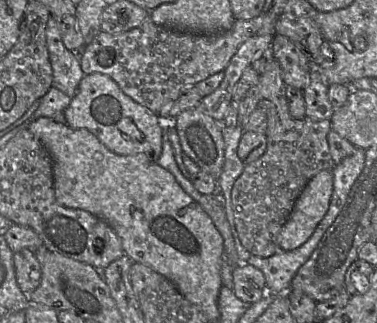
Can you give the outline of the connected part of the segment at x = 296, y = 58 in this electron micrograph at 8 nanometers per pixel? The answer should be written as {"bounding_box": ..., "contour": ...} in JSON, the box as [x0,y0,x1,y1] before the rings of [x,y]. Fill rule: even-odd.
{"bounding_box":[271,35,311,91],"contour":[[[275,35],[271,50],[281,66],[285,84],[303,91],[309,84],[311,71],[303,52],[283,35]]]}

